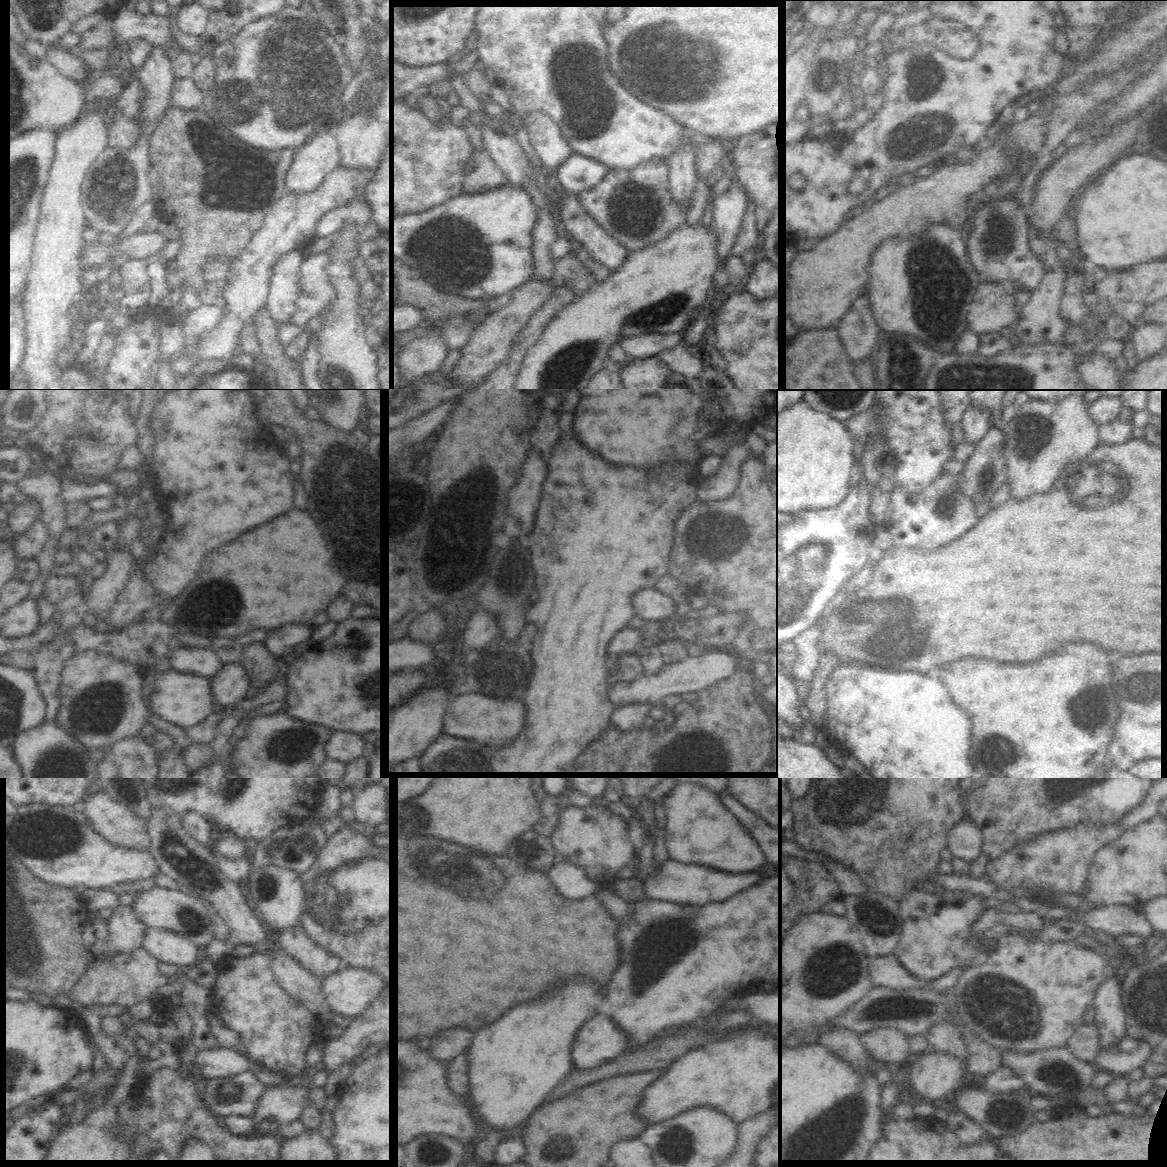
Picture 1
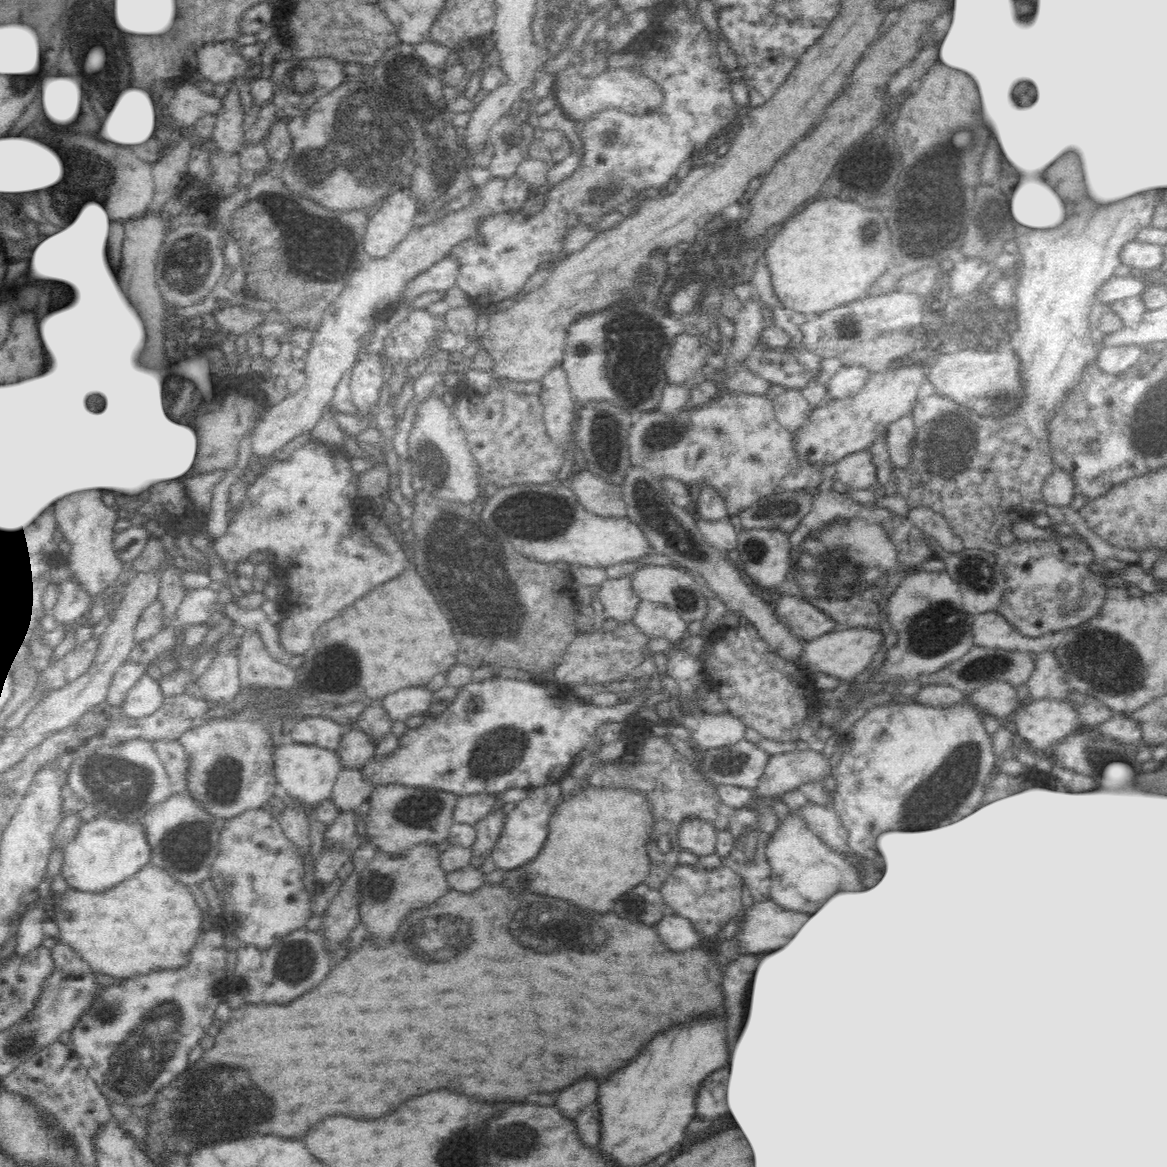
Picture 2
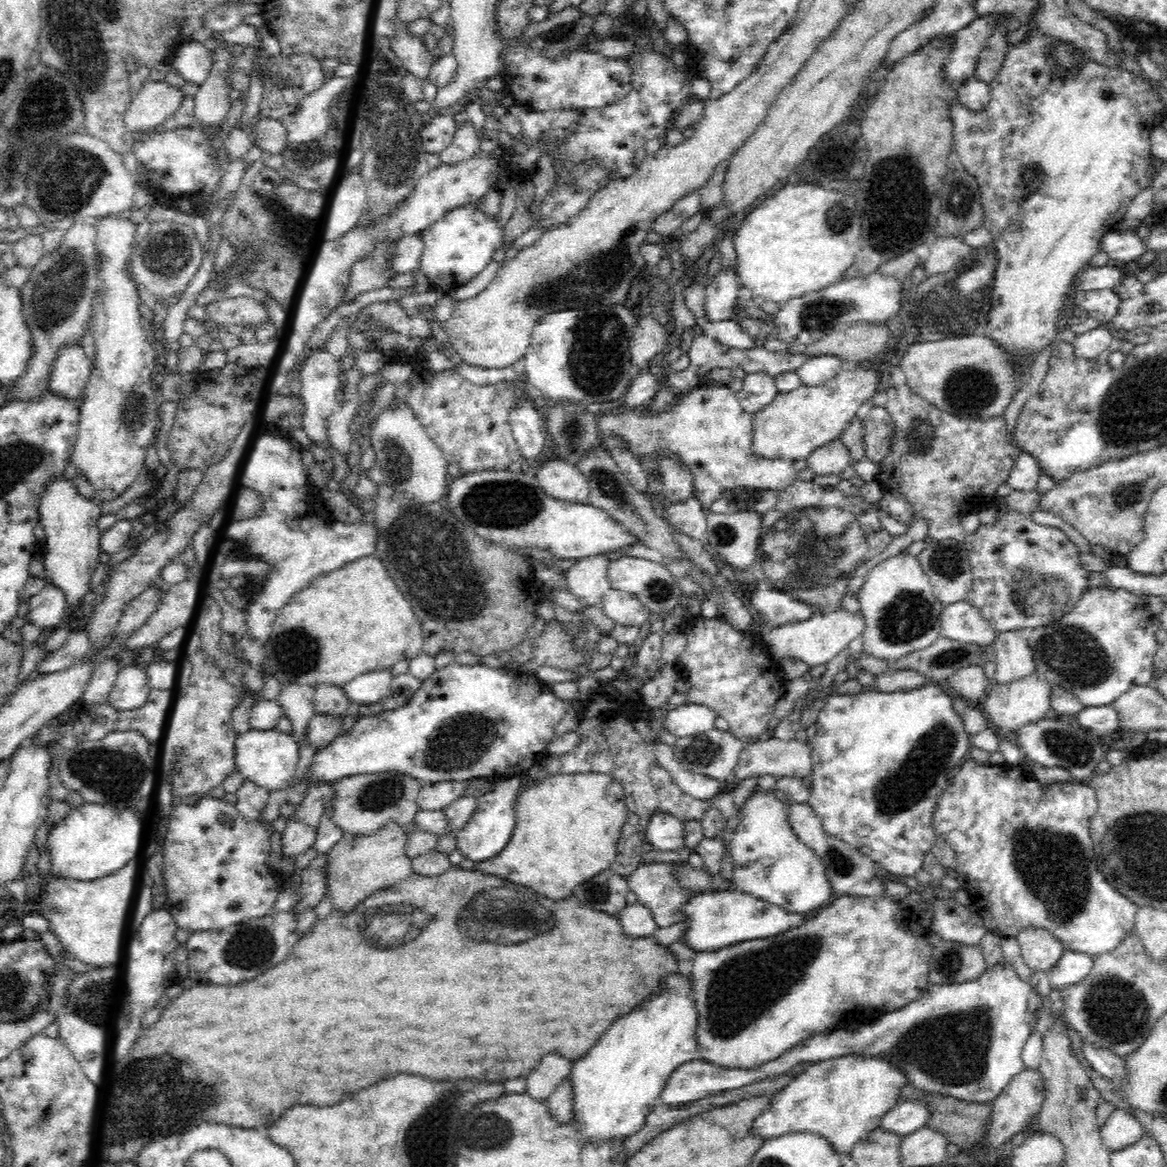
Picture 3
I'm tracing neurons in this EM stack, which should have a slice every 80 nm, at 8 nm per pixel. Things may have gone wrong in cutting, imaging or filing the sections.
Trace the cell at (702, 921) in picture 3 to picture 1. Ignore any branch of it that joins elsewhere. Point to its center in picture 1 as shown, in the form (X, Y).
(677, 883)

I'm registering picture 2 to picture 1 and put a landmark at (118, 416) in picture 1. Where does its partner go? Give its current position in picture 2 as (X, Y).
(225, 493)

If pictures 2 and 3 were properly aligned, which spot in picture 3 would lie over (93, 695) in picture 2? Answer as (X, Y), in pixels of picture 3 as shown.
(75, 688)

